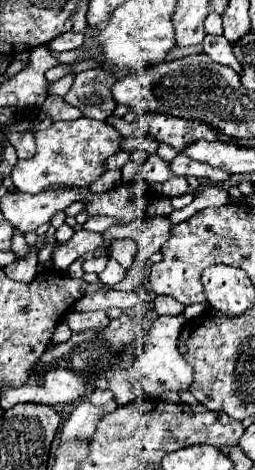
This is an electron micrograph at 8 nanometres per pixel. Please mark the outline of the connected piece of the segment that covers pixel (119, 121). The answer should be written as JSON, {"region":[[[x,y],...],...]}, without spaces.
{"region":[[[109,117],[107,123],[111,123],[111,126],[115,127],[123,137],[145,137],[147,131],[145,127],[141,127],[141,123],[133,121],[133,123],[127,123],[124,118]]]}

